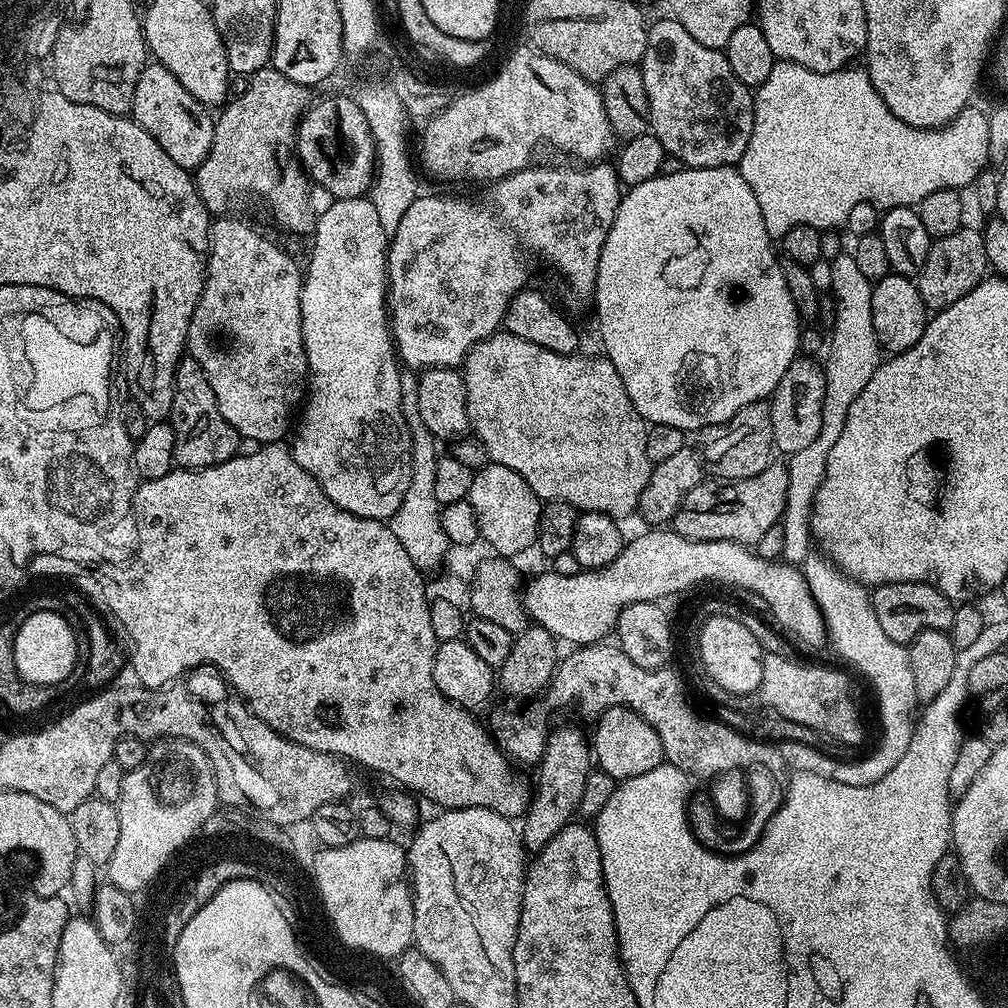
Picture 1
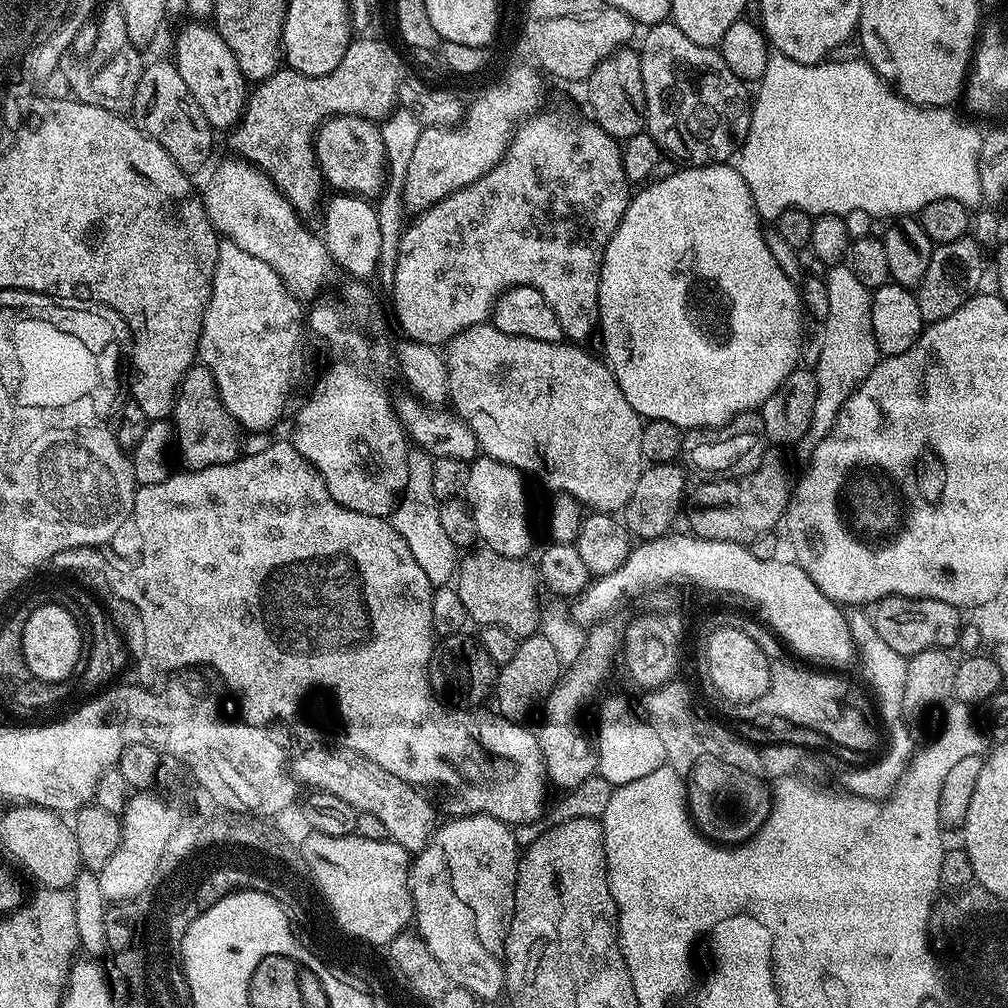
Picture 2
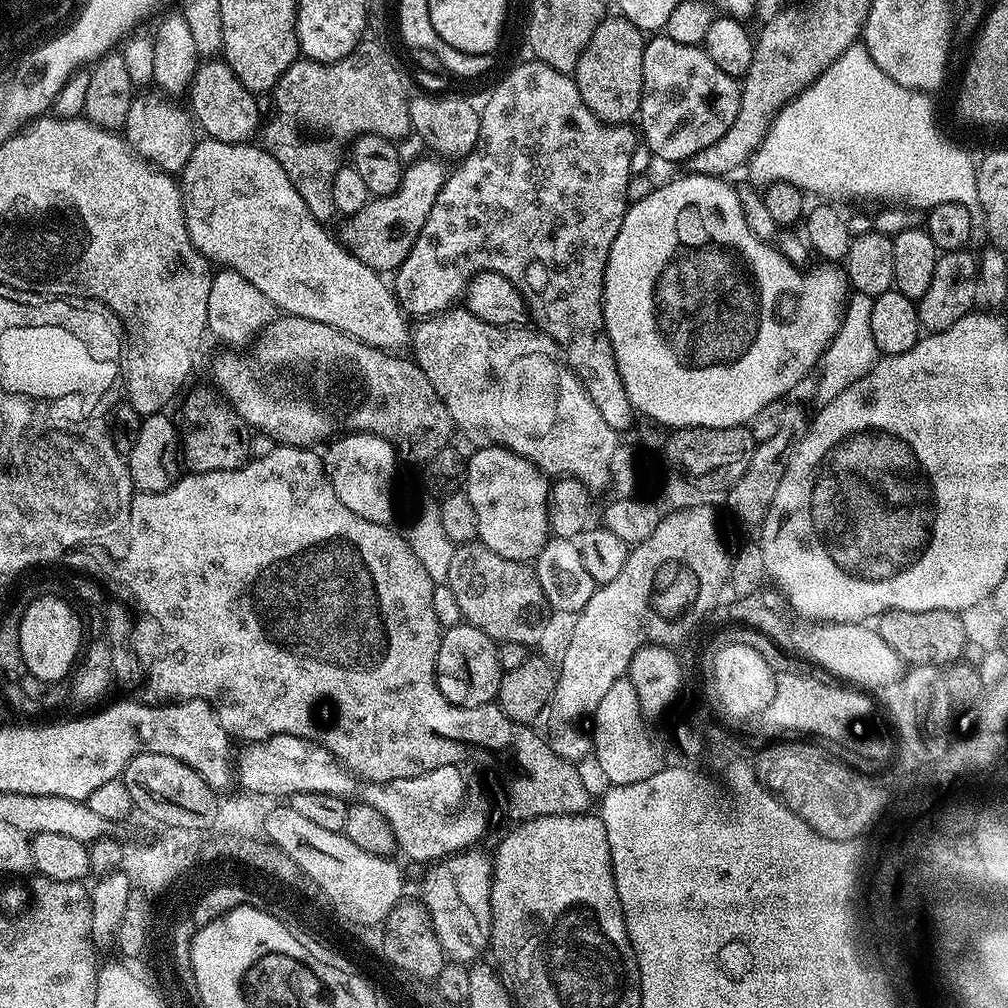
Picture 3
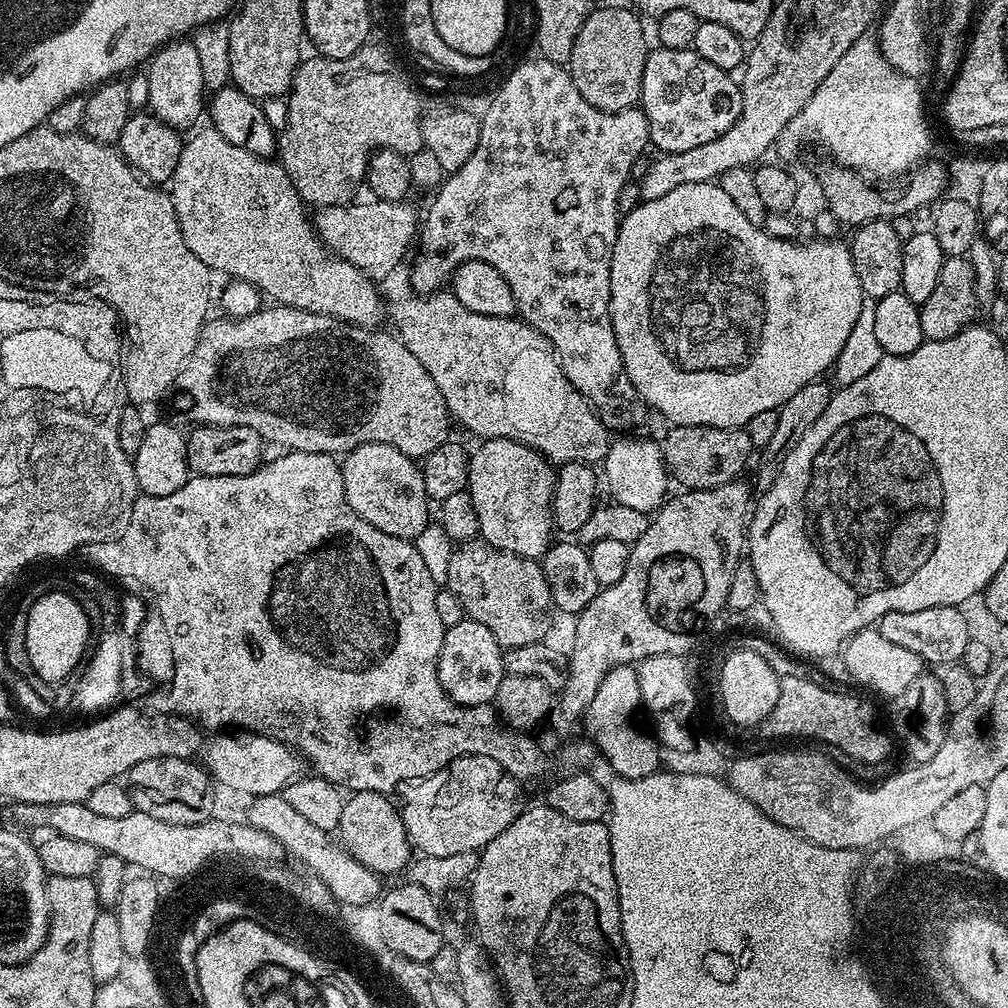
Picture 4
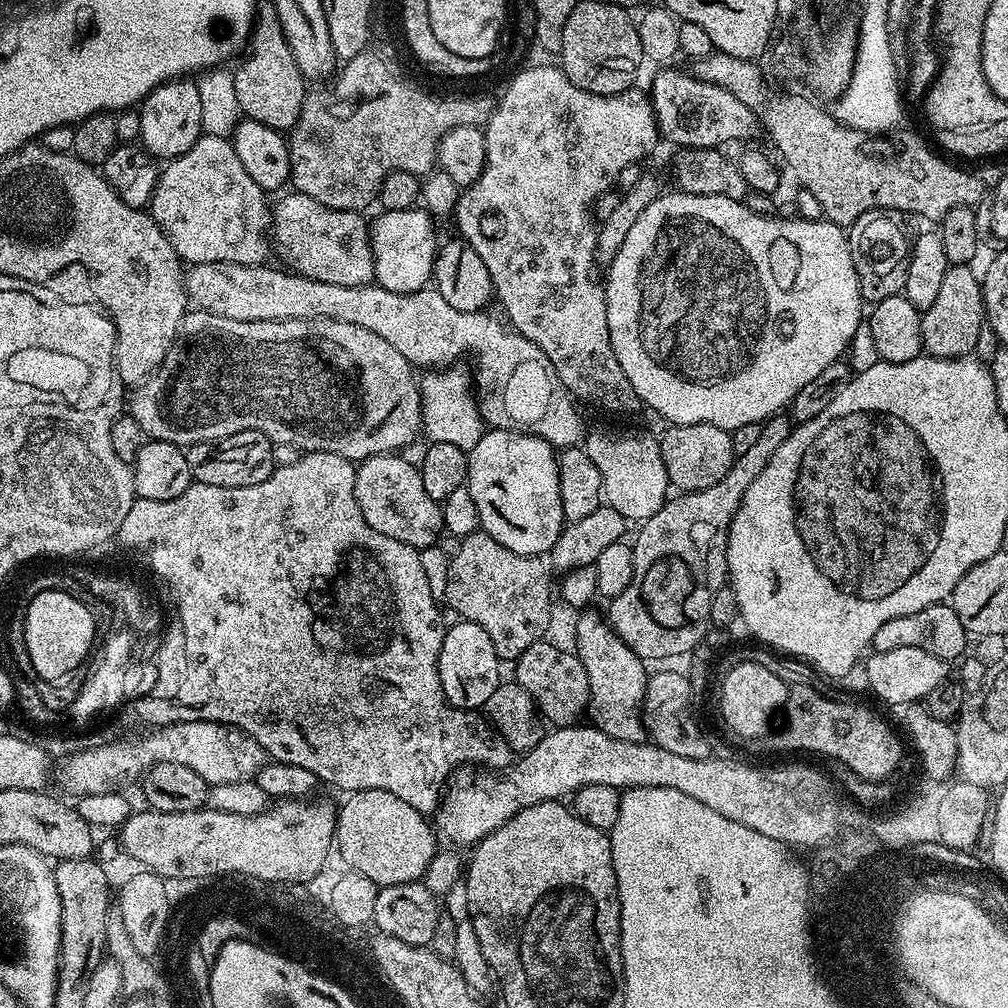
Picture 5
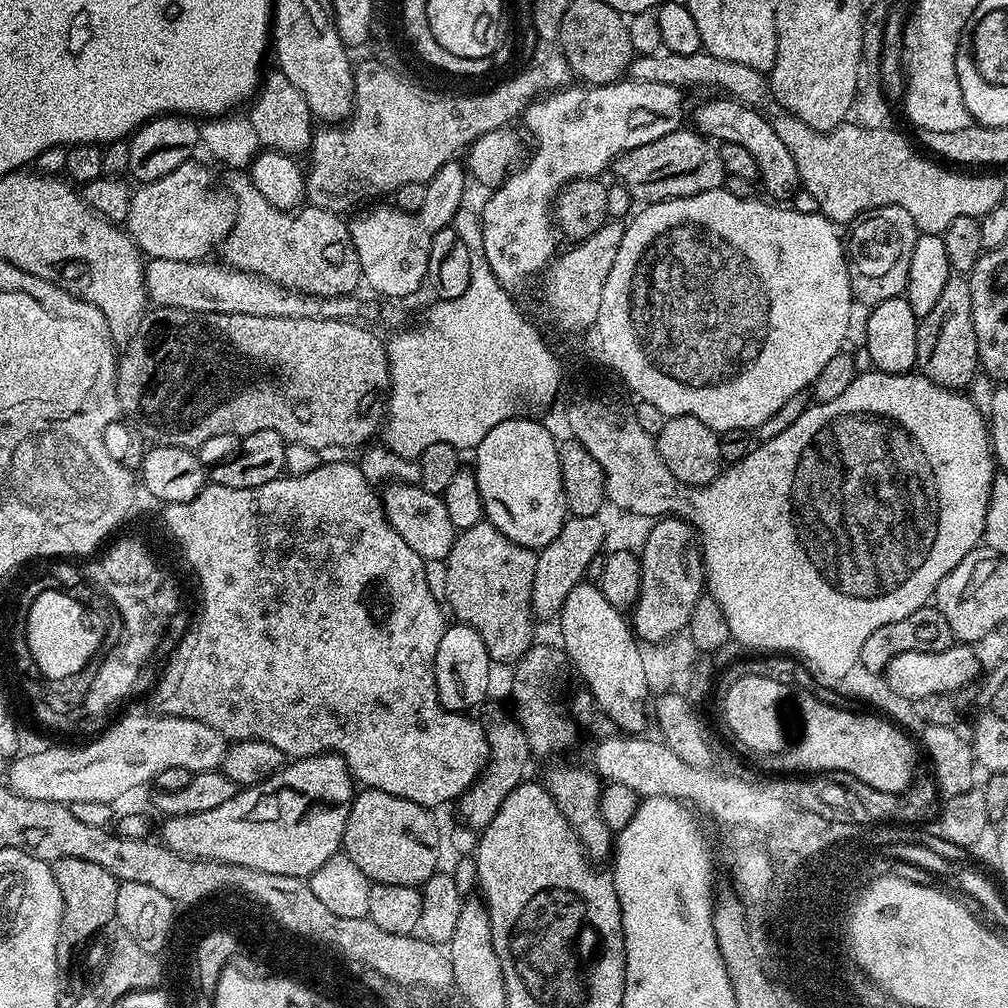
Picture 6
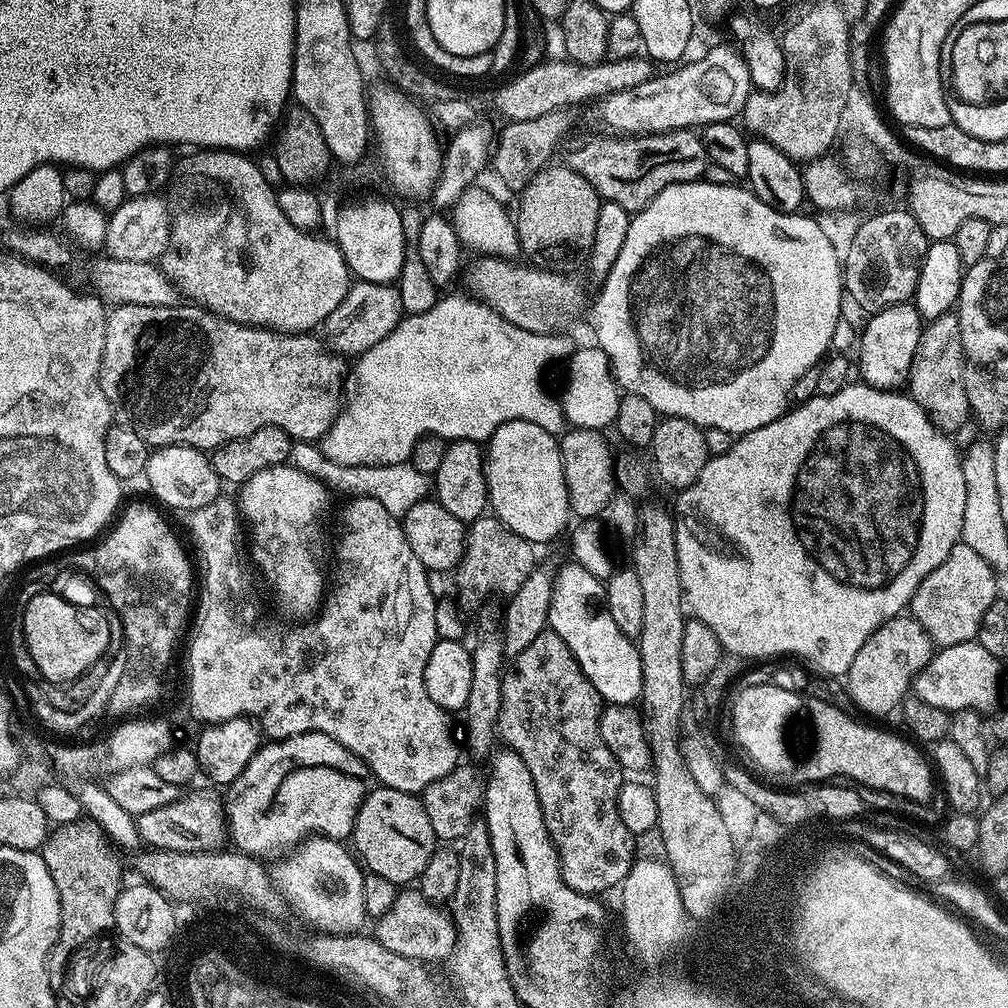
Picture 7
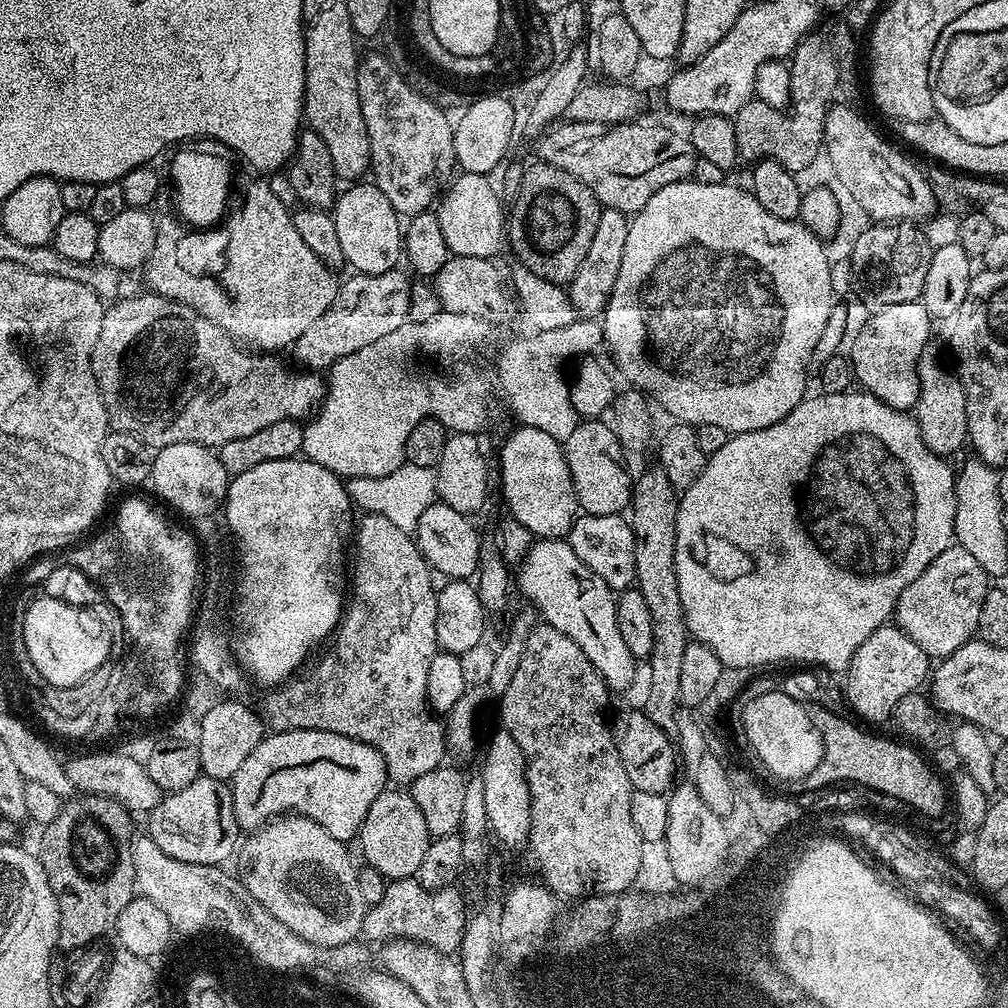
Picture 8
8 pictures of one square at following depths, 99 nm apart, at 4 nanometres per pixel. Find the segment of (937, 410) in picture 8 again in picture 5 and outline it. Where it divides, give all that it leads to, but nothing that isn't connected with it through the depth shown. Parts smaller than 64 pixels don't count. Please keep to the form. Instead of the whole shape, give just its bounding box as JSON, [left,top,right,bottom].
[920,264,985,360]

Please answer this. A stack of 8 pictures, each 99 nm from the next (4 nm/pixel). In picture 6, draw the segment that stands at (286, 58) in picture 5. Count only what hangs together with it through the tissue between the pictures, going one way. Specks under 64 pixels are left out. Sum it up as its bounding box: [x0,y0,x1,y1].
[246,70,314,157]

